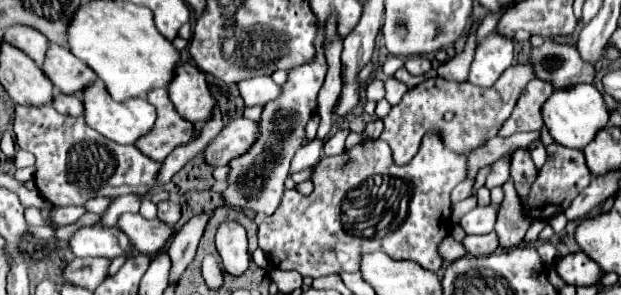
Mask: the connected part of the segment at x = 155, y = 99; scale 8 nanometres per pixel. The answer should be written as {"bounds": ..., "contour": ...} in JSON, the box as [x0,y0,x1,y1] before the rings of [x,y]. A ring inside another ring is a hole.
{"bounds":[136,88,194,162],"contour":[[[156,88],[148,92],[148,102],[156,108],[156,124],[152,130],[136,140],[136,148],[144,152],[144,156],[162,162],[174,148],[184,146],[192,140],[194,124],[184,120],[176,108],[172,106],[168,92],[164,88]]]}

